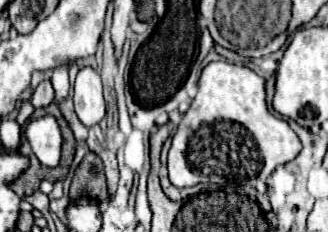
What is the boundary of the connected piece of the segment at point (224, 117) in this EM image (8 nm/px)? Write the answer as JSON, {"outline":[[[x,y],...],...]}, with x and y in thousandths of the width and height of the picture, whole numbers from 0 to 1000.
{"outline":[[[689,259],[640,267],[610,328],[604,405],[524,595],[512,767],[537,810],[610,784],[726,810],[811,776],[848,707],[896,690],[915,647],[921,612],[878,526],[817,483],[799,328]]]}

